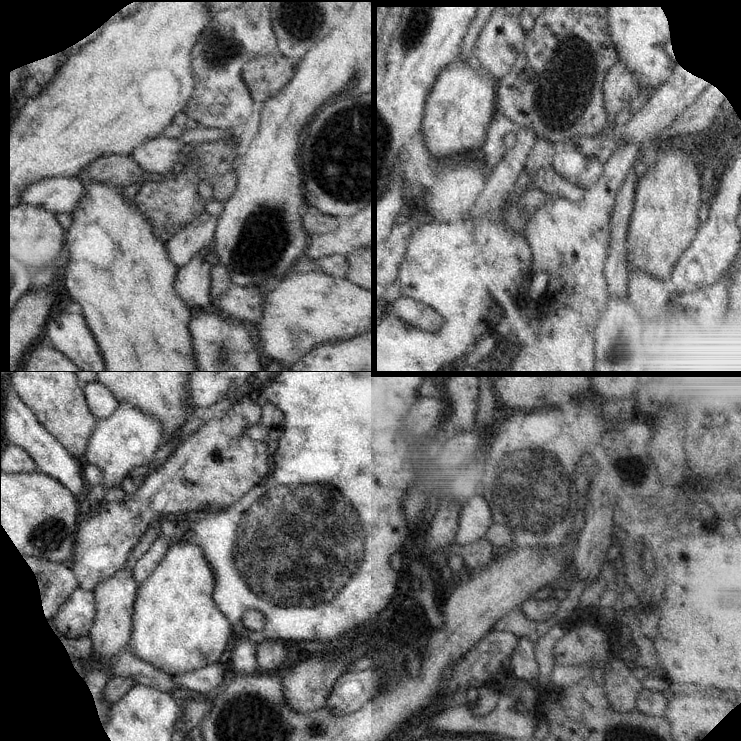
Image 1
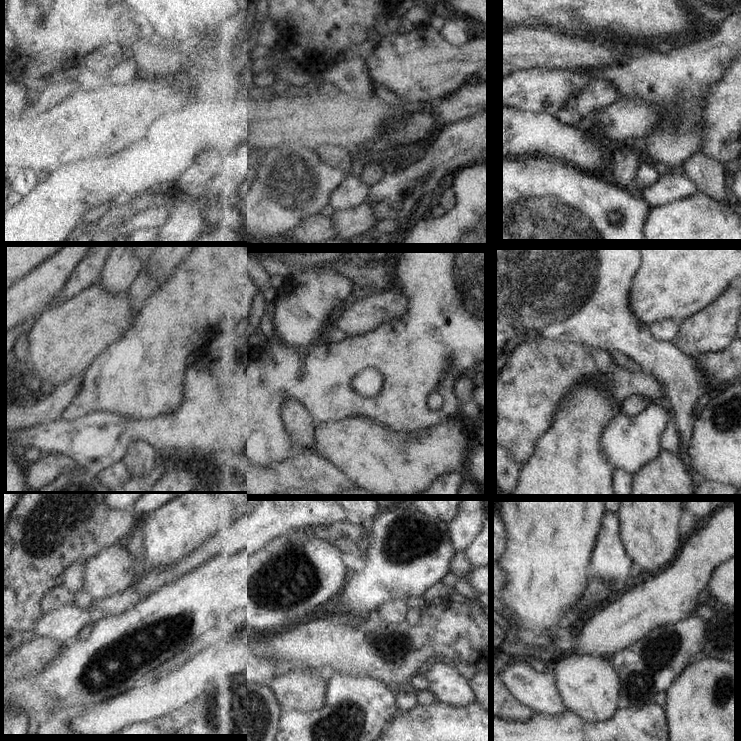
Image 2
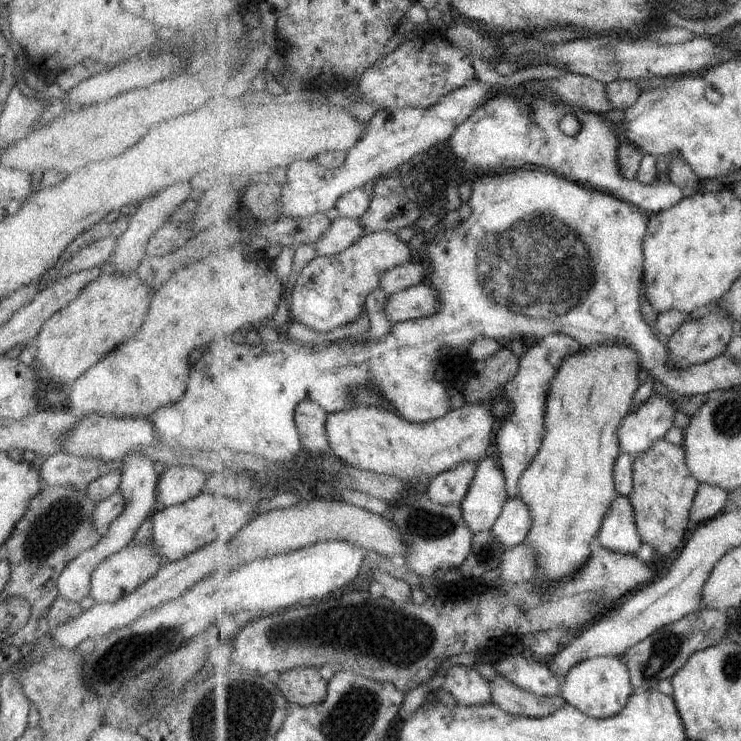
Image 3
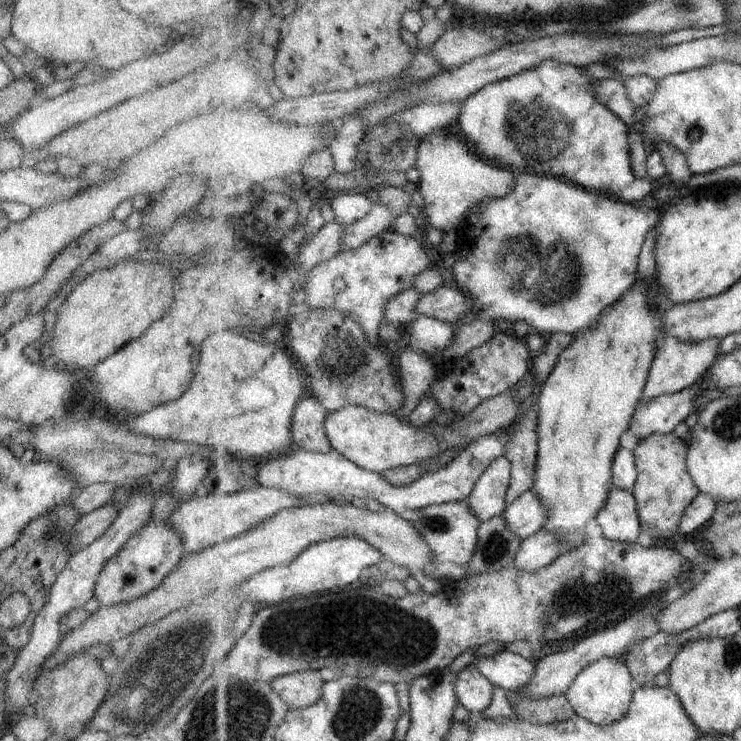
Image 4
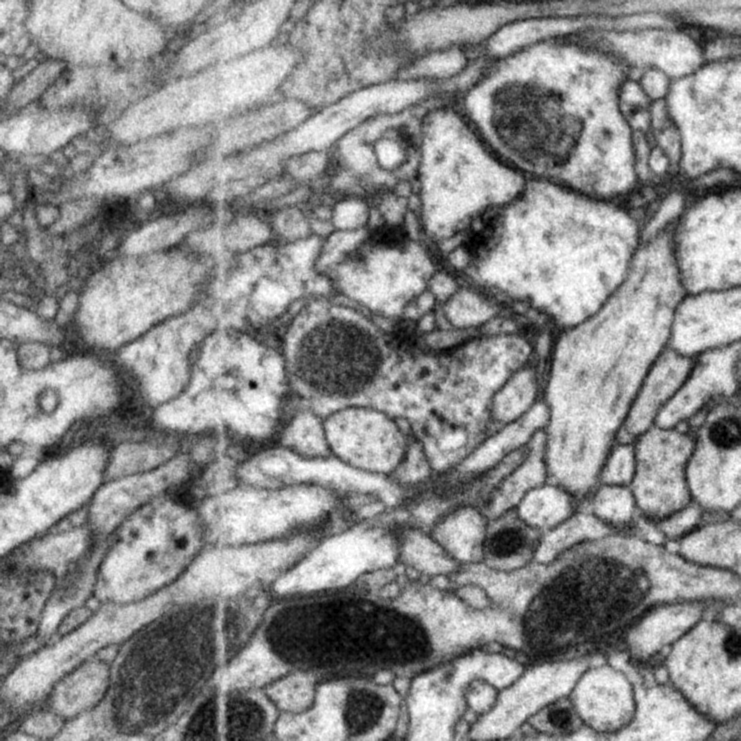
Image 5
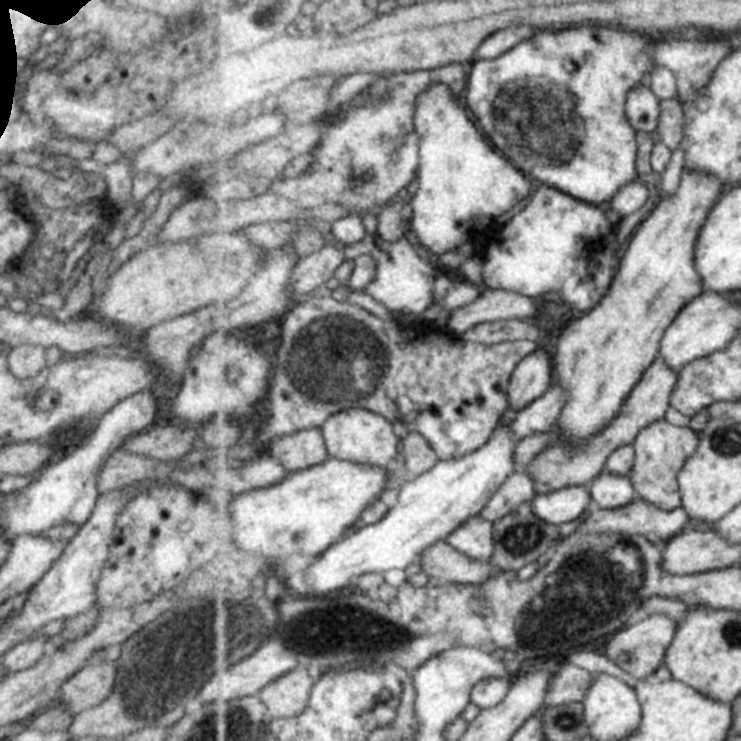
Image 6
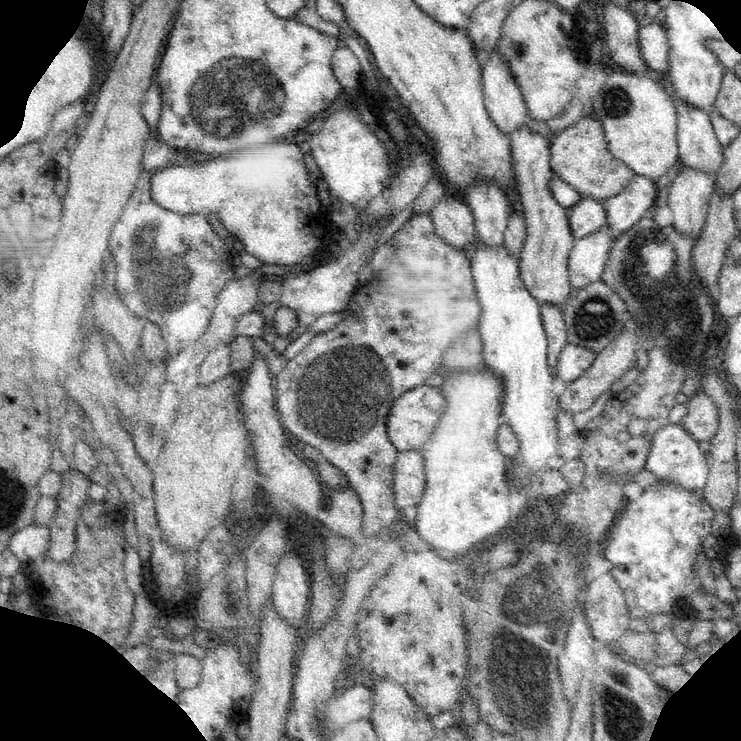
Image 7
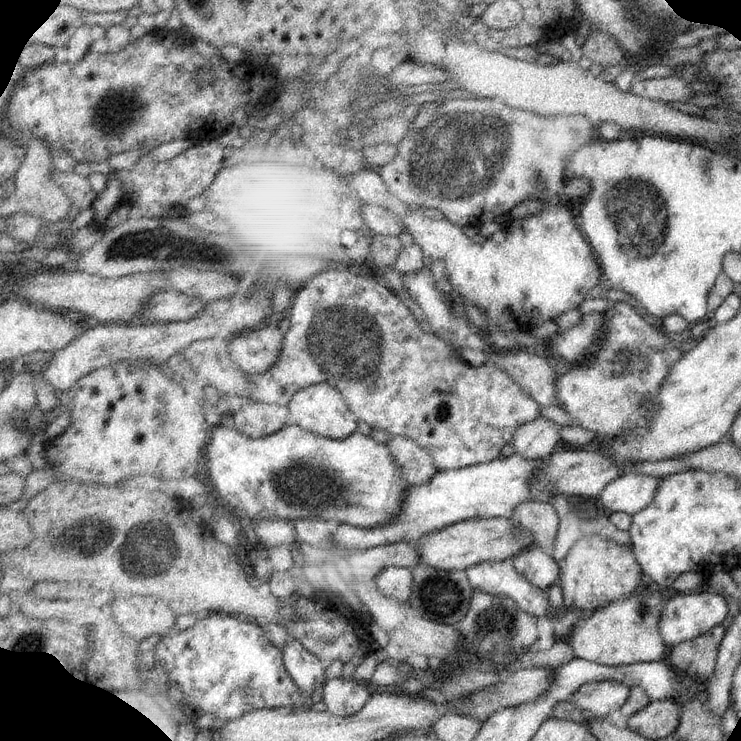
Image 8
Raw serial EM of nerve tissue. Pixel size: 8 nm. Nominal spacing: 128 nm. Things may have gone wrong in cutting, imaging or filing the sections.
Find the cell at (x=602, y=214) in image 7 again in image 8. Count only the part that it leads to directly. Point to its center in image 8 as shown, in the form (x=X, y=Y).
(x=538, y=568)

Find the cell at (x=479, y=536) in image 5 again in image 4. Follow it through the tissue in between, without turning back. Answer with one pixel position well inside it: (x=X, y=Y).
(x=453, y=530)

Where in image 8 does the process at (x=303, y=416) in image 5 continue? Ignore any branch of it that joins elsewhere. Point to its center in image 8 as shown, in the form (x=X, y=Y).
(x=260, y=420)

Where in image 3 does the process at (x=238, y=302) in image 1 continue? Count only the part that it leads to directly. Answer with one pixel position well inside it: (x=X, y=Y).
(x=449, y=488)

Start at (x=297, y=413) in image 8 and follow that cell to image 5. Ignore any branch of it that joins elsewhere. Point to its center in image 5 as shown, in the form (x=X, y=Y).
(x=365, y=438)

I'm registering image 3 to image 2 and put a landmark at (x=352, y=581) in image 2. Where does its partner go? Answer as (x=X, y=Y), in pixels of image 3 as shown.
(x=359, y=574)

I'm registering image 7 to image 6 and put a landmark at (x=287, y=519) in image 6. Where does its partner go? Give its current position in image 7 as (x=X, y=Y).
(x=457, y=517)

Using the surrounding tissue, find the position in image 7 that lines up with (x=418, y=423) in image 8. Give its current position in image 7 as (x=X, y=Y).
(x=425, y=327)

